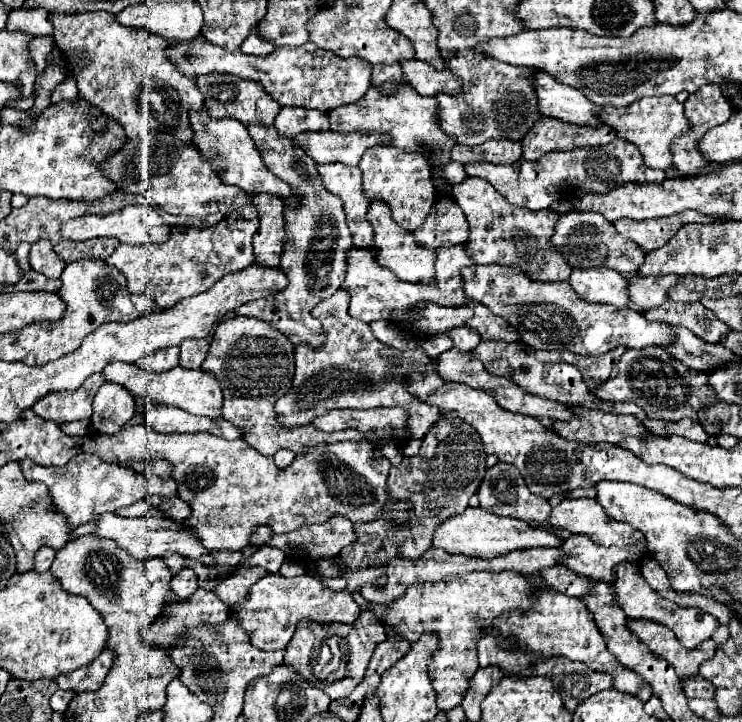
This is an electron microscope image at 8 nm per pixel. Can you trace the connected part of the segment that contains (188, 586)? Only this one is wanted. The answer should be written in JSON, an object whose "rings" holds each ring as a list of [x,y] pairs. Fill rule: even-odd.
{"rings":[[[184,568],[182,572],[178,572],[170,582],[170,590],[174,594],[178,594],[182,600],[192,596],[192,592],[196,592],[196,588],[198,588],[198,578],[196,578],[196,572],[190,568]]]}

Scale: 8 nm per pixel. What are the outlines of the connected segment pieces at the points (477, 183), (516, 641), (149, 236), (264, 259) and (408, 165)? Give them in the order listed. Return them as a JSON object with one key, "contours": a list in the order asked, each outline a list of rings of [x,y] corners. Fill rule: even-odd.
{"contours":[[[[466,178],[460,184],[452,186],[452,196],[456,198],[458,206],[462,208],[468,224],[470,224],[470,258],[476,264],[488,264],[488,262],[508,262],[508,264],[518,264],[518,256],[526,256],[528,262],[522,262],[520,268],[530,274],[532,280],[546,280],[546,282],[556,282],[556,280],[568,280],[572,268],[560,256],[560,252],[554,252],[548,244],[556,220],[560,218],[558,212],[554,210],[540,210],[532,212],[528,208],[516,208],[500,196],[492,184],[480,178]],[[534,234],[546,234],[546,236],[534,236]]],[[[540,590],[540,594],[534,594],[534,604],[526,610],[510,610],[498,616],[492,624],[494,634],[502,638],[500,646],[508,650],[520,650],[528,654],[536,654],[540,658],[552,658],[552,656],[564,656],[568,660],[584,662],[588,668],[596,672],[610,674],[614,678],[614,688],[638,696],[642,702],[648,702],[652,696],[652,688],[648,682],[638,676],[632,670],[626,670],[606,648],[604,638],[600,630],[596,628],[592,614],[586,610],[586,606],[578,598],[568,598],[554,590]]],[[[126,206],[120,212],[114,212],[108,216],[82,216],[82,218],[68,220],[62,226],[62,236],[68,240],[88,240],[106,236],[106,238],[116,238],[124,244],[146,244],[146,242],[168,240],[170,226],[164,222],[164,218],[152,206]]],[[[252,194],[252,204],[260,216],[260,228],[254,236],[254,254],[258,266],[278,268],[280,256],[284,252],[286,232],[284,232],[284,204],[280,198],[270,194]]],[[[392,146],[368,148],[360,160],[360,170],[364,174],[362,190],[370,202],[380,200],[388,204],[392,218],[408,232],[414,232],[420,224],[424,224],[436,200],[436,188],[432,182],[432,166],[424,160],[424,156],[420,156],[420,152],[404,152]]]]}

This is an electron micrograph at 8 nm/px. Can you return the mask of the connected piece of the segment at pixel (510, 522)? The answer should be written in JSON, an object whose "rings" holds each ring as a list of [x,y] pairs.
{"rings":[[[466,508],[462,514],[450,516],[450,520],[444,520],[432,538],[432,548],[442,548],[452,554],[464,554],[464,556],[474,556],[474,558],[496,558],[502,554],[508,554],[512,550],[524,550],[524,548],[534,548],[534,546],[544,546],[544,548],[556,548],[562,544],[562,540],[548,530],[542,528],[532,528],[524,524],[524,520],[516,518],[502,518],[496,516],[484,508]]]}

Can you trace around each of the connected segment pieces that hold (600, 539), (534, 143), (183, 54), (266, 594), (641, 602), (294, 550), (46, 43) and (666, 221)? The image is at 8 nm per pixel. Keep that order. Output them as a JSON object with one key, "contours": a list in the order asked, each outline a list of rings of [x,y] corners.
{"contours":[[[[580,498],[580,500],[562,500],[548,516],[548,524],[552,528],[558,528],[558,530],[568,530],[570,534],[584,534],[584,536],[590,536],[590,540],[594,544],[600,544],[600,546],[634,546],[634,544],[646,544],[646,538],[634,530],[630,524],[626,522],[616,522],[612,520],[606,510],[596,502],[596,500],[590,500],[590,498]]],[[[540,118],[534,128],[524,136],[522,150],[526,160],[538,160],[546,152],[574,150],[584,146],[604,146],[616,138],[616,132],[606,124],[600,126],[574,126],[554,118]]],[[[194,38],[188,42],[174,42],[168,48],[168,58],[186,74],[186,76],[202,76],[202,74],[210,74],[210,72],[228,72],[228,74],[236,74],[240,78],[246,80],[254,80],[260,82],[262,88],[280,104],[280,106],[302,106],[302,108],[316,108],[316,110],[334,110],[338,106],[346,106],[346,104],[354,104],[356,100],[360,100],[360,96],[364,96],[364,92],[372,86],[372,68],[368,68],[366,60],[360,58],[340,58],[334,52],[316,48],[316,44],[306,42],[298,48],[274,48],[272,54],[260,58],[260,56],[248,56],[242,54],[240,50],[228,52],[224,48],[218,48],[214,44],[210,44],[204,38]]],[[[268,574],[260,578],[252,588],[248,600],[230,612],[248,632],[252,646],[260,650],[278,650],[286,648],[288,640],[294,634],[294,628],[300,620],[316,620],[316,622],[344,622],[352,624],[360,616],[360,606],[354,602],[352,594],[342,590],[334,592],[326,588],[320,580],[310,574],[302,574],[296,578],[284,578],[280,574]]],[[[620,562],[620,564],[614,568],[614,572],[616,572],[616,580],[612,582],[614,600],[616,600],[616,604],[618,604],[620,608],[624,608],[624,614],[626,614],[628,618],[654,620],[654,622],[658,622],[658,624],[668,626],[668,628],[676,634],[678,642],[680,642],[684,648],[694,648],[694,646],[698,646],[700,642],[708,640],[708,638],[712,636],[712,632],[716,630],[718,620],[716,620],[714,616],[704,614],[704,612],[700,612],[700,610],[696,610],[696,608],[680,608],[680,606],[676,606],[676,604],[672,604],[672,602],[660,598],[660,596],[646,584],[646,580],[642,578],[638,564]]],[[[332,516],[328,522],[321,525],[303,526],[280,536],[272,534],[268,546],[280,548],[286,558],[296,562],[304,560],[304,554],[312,560],[338,556],[338,552],[344,546],[352,544],[354,540],[356,540],[354,524],[344,516]]],[[[38,36],[30,42],[30,54],[32,54],[32,60],[34,60],[38,72],[44,72],[48,56],[52,54],[52,46],[54,46],[52,38],[42,38],[42,36]]],[[[680,212],[676,216],[660,218],[660,220],[616,220],[616,230],[640,244],[644,250],[656,250],[664,246],[684,224],[690,222],[702,222],[706,224],[712,220],[712,216],[704,216],[700,212]]]]}

